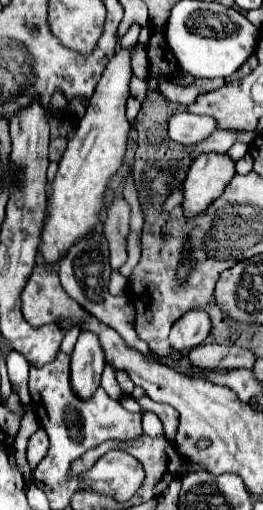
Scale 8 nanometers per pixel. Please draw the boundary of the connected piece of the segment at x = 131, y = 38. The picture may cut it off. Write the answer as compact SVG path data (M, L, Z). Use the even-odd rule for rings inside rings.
M136 23L133 24L129 31L122 37L121 39L121 48L126 49L133 44L136 44L138 42L138 36L141 31L142 27L140 25L137 25Z

